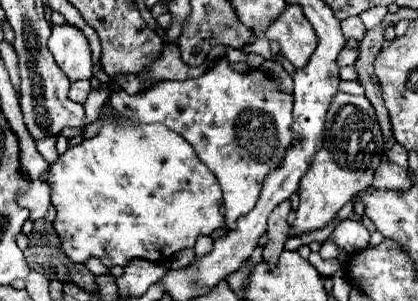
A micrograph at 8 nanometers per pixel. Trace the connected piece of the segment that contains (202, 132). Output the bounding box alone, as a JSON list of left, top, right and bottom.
[109,58,293,230]

